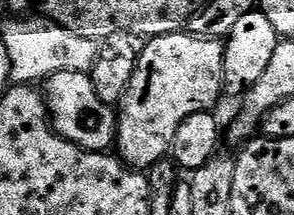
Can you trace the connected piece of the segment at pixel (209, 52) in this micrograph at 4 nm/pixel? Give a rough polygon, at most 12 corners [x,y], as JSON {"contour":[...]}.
{"contour":[[143,45],[116,107],[116,150],[149,171],[224,94],[225,45]]}

